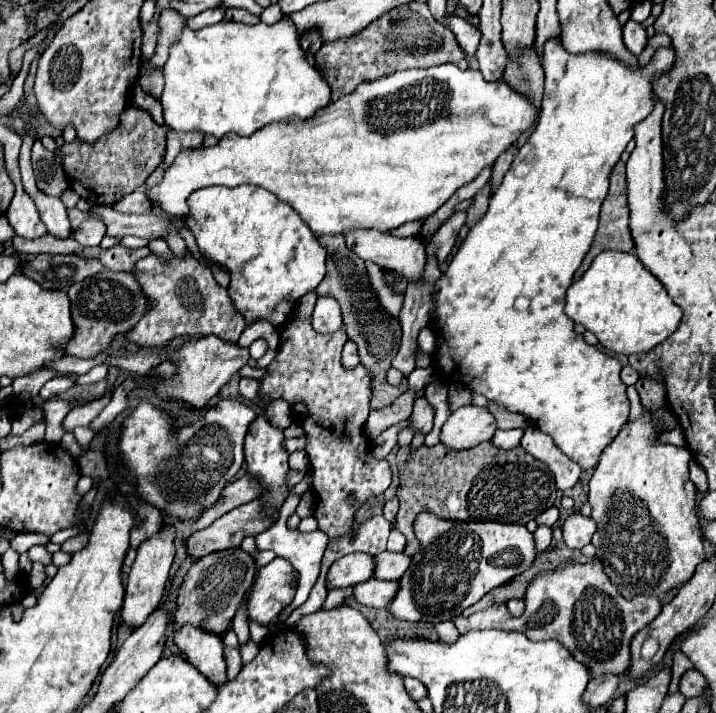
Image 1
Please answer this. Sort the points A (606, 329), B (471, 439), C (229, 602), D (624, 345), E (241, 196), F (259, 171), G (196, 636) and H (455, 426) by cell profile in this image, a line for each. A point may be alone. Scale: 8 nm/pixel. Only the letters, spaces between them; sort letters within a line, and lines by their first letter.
A D
B H
C
E
F
G

